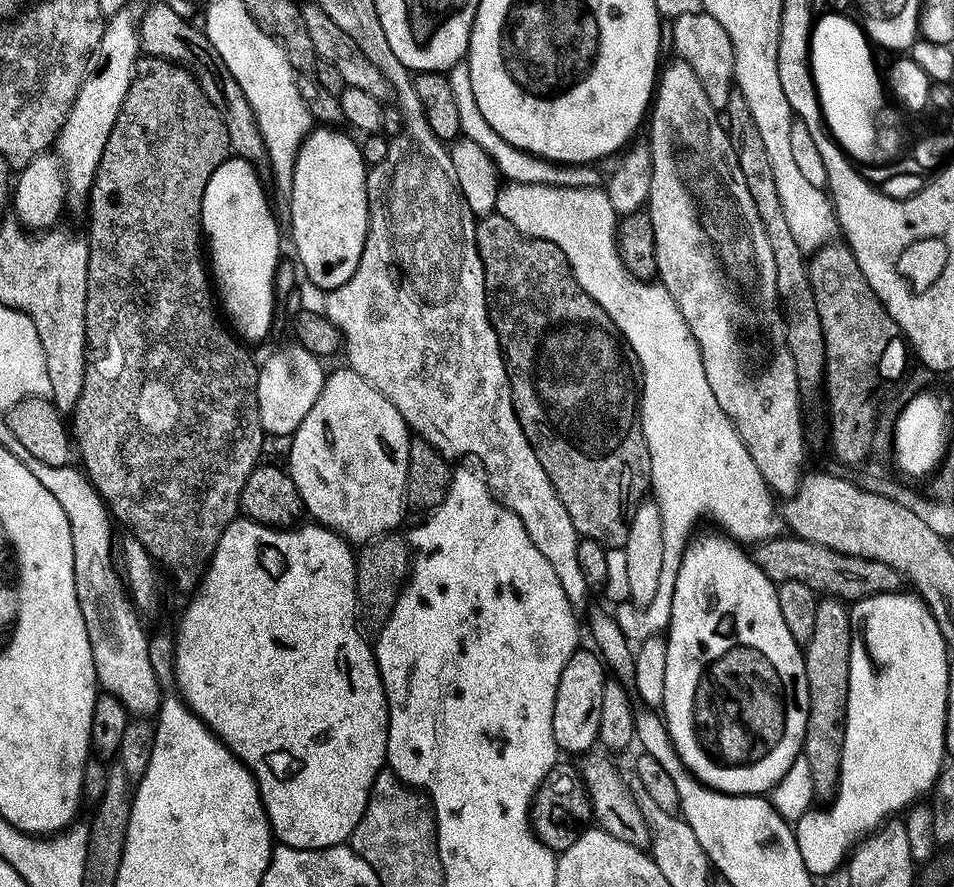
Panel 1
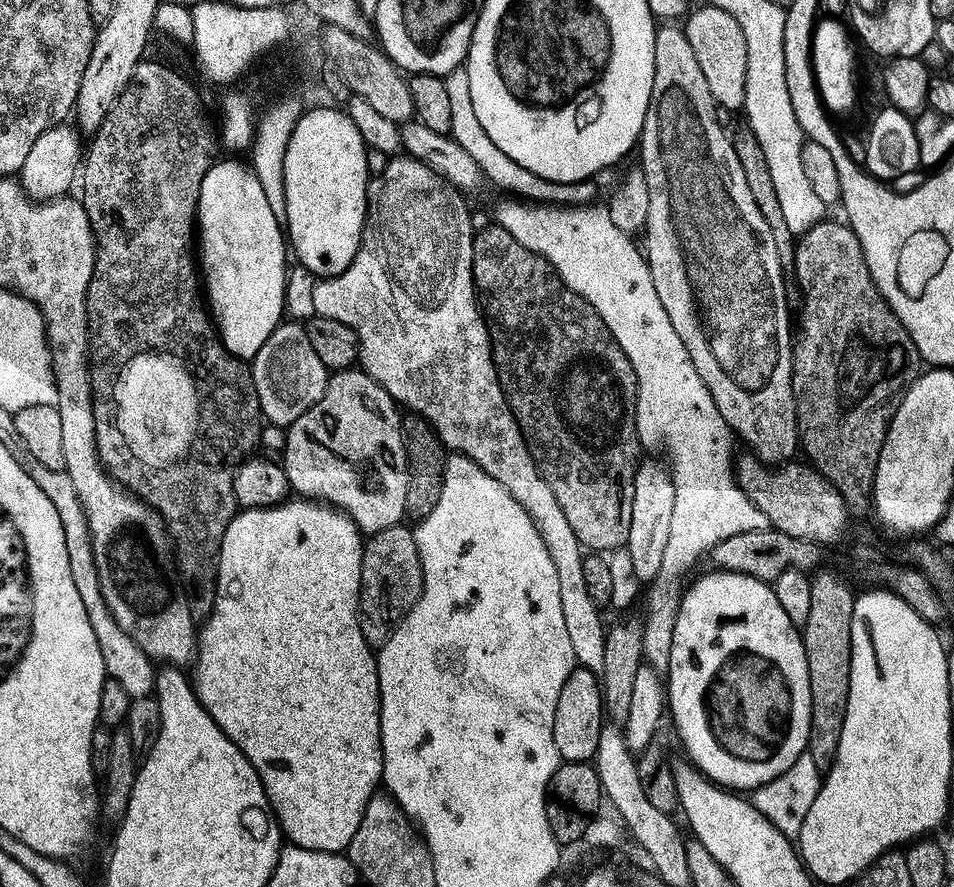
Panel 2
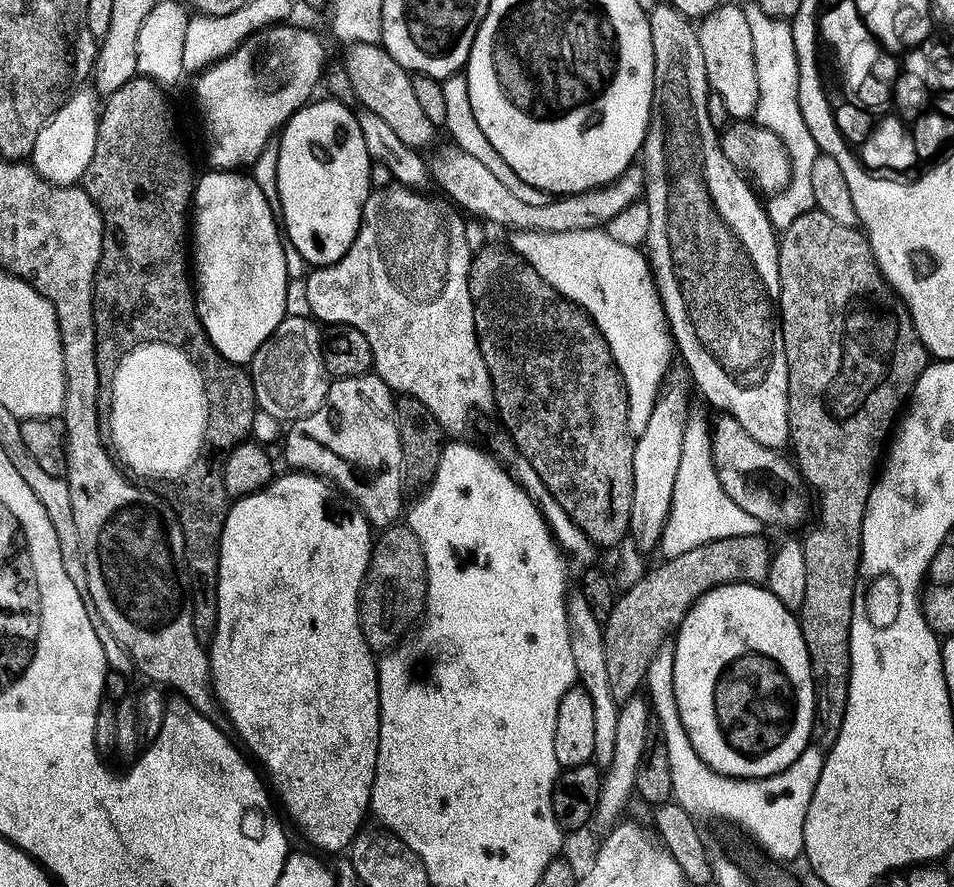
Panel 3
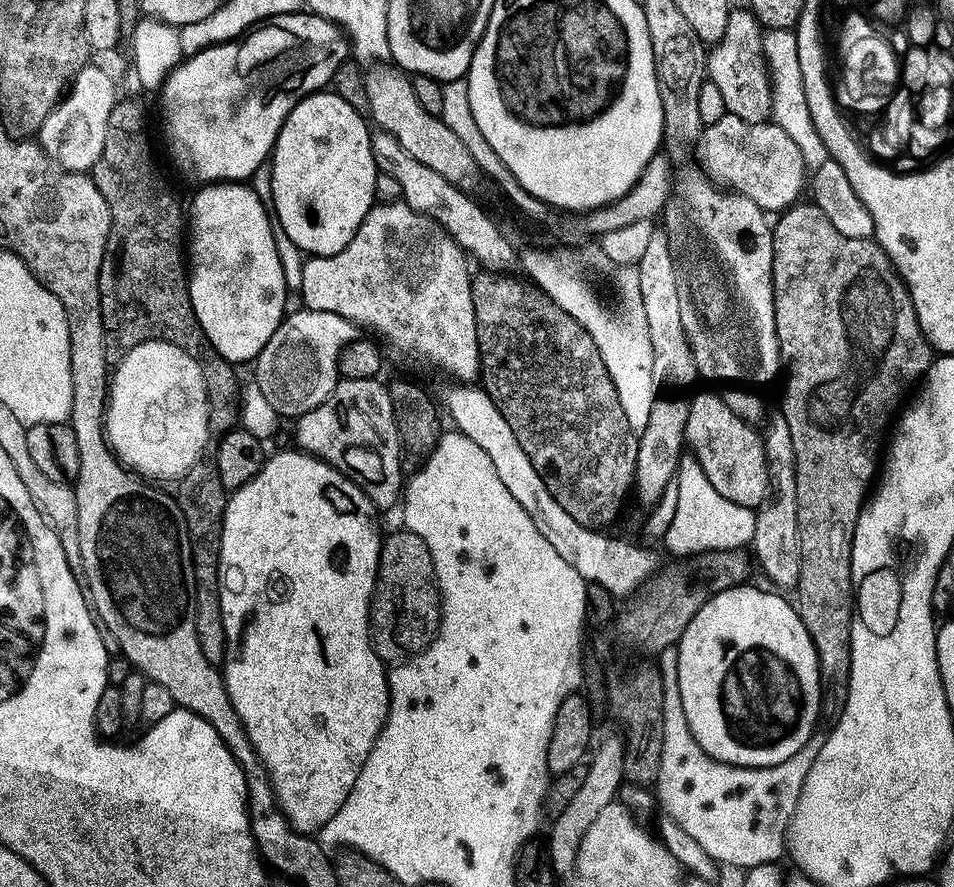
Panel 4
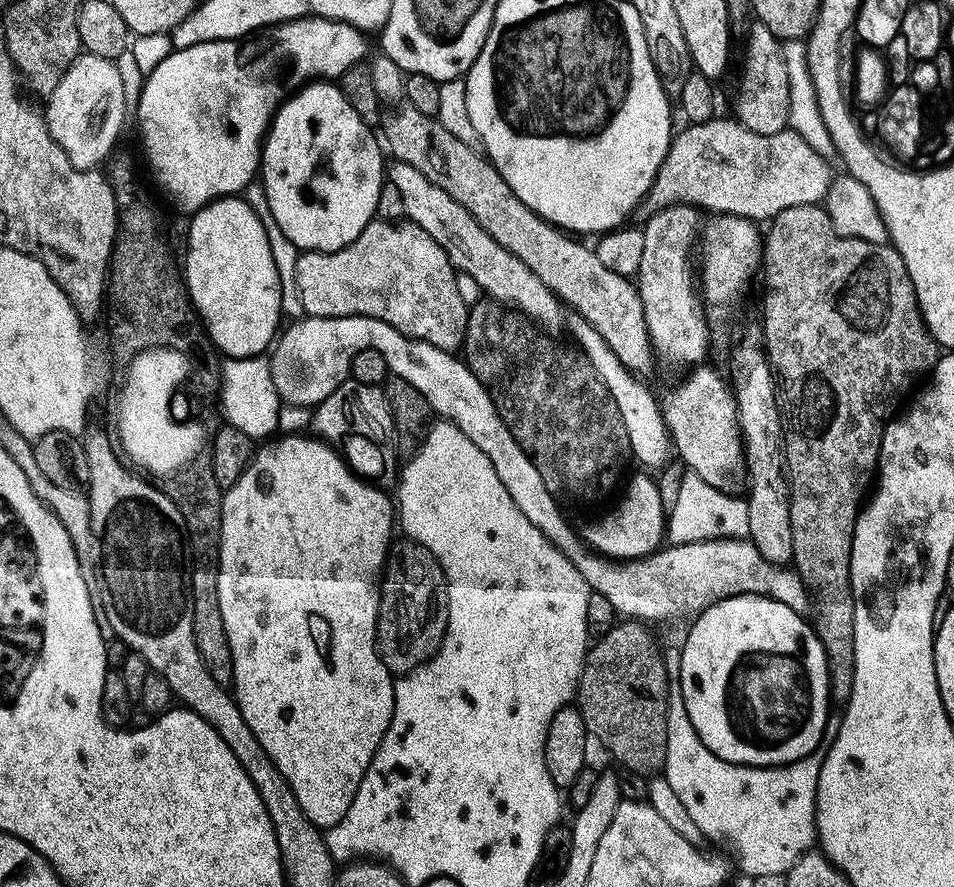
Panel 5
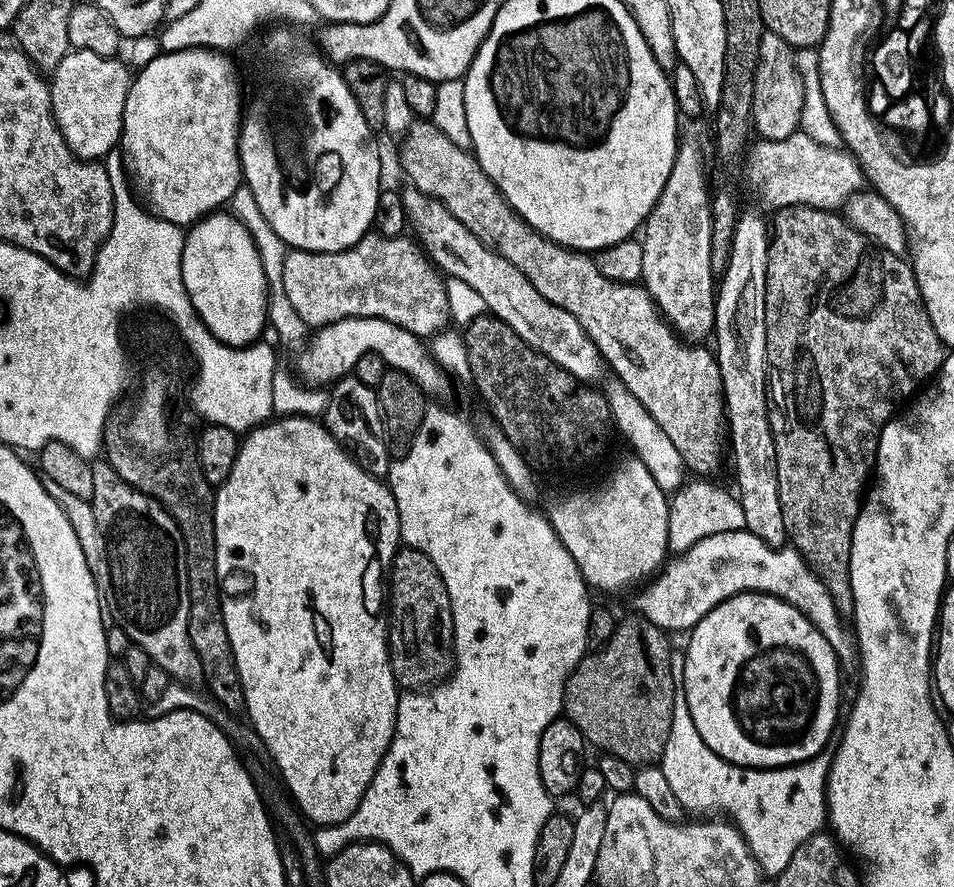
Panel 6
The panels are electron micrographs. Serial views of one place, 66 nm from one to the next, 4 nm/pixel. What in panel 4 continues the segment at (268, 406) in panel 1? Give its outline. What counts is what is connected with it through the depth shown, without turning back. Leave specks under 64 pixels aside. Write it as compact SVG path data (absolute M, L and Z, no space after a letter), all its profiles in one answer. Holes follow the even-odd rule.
M303 306L297 308L297 312L289 311L285 315L254 361L254 383L282 418L305 416L330 398L341 379L340 351L358 336L357 325L338 314Z

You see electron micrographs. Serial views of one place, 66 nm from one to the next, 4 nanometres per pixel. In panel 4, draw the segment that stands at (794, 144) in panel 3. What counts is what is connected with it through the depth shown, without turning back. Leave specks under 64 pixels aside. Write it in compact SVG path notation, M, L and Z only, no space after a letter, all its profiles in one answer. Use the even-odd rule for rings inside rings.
M767 29L764 32L764 59L768 61L768 71L772 77L772 115L771 123L782 126L794 142L798 142L798 150L802 150L805 165L815 166L829 160L826 146L822 146L822 138L818 138L818 130L814 130L814 122L810 122L810 110L806 107L806 90L802 90L802 69L798 67L798 42L792 30Z

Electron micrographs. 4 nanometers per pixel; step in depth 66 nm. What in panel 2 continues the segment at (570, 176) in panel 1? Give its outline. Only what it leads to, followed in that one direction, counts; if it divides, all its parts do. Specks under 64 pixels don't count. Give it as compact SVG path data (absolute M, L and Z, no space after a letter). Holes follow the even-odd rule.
M467 67L455 68L444 77L446 82L446 98L450 101L450 136L456 140L458 146L462 146L474 162L477 163L483 172L483 179L489 184L497 184L500 188L505 188L508 194L516 198L523 198L528 202L541 202L543 204L554 204L557 206L584 206L595 194L595 183L581 182L578 184L559 184L550 182L546 178L538 178L538 174L530 174L514 158L506 158L490 138L486 138L486 130L482 130L482 122L474 115L474 101L470 98L470 74Z

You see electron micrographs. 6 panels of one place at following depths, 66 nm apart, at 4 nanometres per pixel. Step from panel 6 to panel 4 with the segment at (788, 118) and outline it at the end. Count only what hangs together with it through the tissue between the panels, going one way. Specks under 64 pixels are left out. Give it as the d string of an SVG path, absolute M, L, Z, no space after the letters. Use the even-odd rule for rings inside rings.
M733 7L728 13L726 28L718 43L711 45L706 56L706 76L718 86L719 93L725 102L725 110L729 116L742 118L742 122L763 124L772 115L772 77L768 71L768 61L764 59L764 32L756 15L747 7Z

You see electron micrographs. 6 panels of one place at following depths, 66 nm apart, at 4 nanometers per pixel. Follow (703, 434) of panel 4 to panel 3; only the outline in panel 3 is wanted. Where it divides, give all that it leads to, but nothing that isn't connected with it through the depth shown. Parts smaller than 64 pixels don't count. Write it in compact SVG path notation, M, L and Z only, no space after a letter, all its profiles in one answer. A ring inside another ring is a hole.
M717 415L716 425L711 425L712 461L722 490L742 510L760 520L761 525L785 524L792 528L804 520L804 492L802 477L793 461L777 449L754 442L734 418Z

